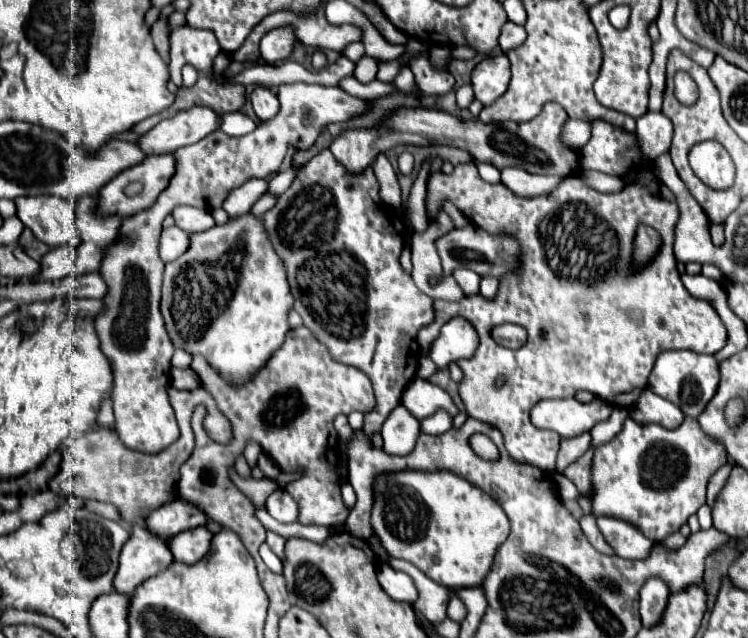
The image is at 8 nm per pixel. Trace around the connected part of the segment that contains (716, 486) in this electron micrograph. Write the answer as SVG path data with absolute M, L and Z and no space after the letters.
M722 466L722 468L710 478L710 482L708 482L708 506L714 504L718 492L724 488L724 484L726 484L726 480L728 480L728 476L730 476L730 470L732 470L732 466Z

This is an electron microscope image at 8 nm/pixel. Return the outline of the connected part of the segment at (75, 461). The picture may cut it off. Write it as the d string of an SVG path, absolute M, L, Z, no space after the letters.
M168 386L168 398L180 426L180 438L176 446L168 446L160 454L142 454L136 450L128 450L128 446L122 446L122 442L114 438L112 428L90 430L86 436L72 438L72 442L66 442L66 446L62 448L62 464L58 474L50 480L50 490L60 496L66 494L84 500L110 502L120 510L124 522L134 522L146 512L156 510L170 500L176 500L176 482L180 478L180 466L186 462L186 458L190 458L194 450L194 432L190 428L190 416L194 412L194 406L208 406L214 404L214 400L204 388L176 390L174 386Z

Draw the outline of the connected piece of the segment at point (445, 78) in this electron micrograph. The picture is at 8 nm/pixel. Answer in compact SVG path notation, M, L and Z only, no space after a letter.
M422 52L410 62L410 68L416 76L416 84L422 96L430 94L448 94L454 88L455 79L449 71L434 70L428 62L428 54Z

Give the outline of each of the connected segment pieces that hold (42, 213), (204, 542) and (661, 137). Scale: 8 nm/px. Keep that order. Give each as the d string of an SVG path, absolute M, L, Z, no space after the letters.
M22 196L16 198L18 218L34 236L50 246L78 246L76 210L70 200L60 196Z
M200 526L200 528L176 534L174 538L168 540L168 546L174 556L174 562L182 562L190 566L208 552L210 540L212 540L212 534L204 526Z
M646 112L642 118L636 118L638 138L642 152L656 160L660 154L670 150L672 144L672 122L660 112Z

